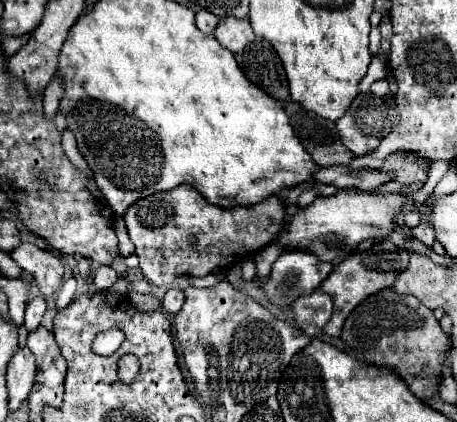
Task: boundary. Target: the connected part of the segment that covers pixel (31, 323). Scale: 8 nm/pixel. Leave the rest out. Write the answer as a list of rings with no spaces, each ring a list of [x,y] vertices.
[[[33,298],[33,300],[27,304],[27,308],[25,308],[25,328],[27,328],[29,332],[35,332],[35,330],[39,328],[41,318],[43,318],[43,314],[45,314],[45,308],[47,308],[47,304],[45,304],[43,298]]]

